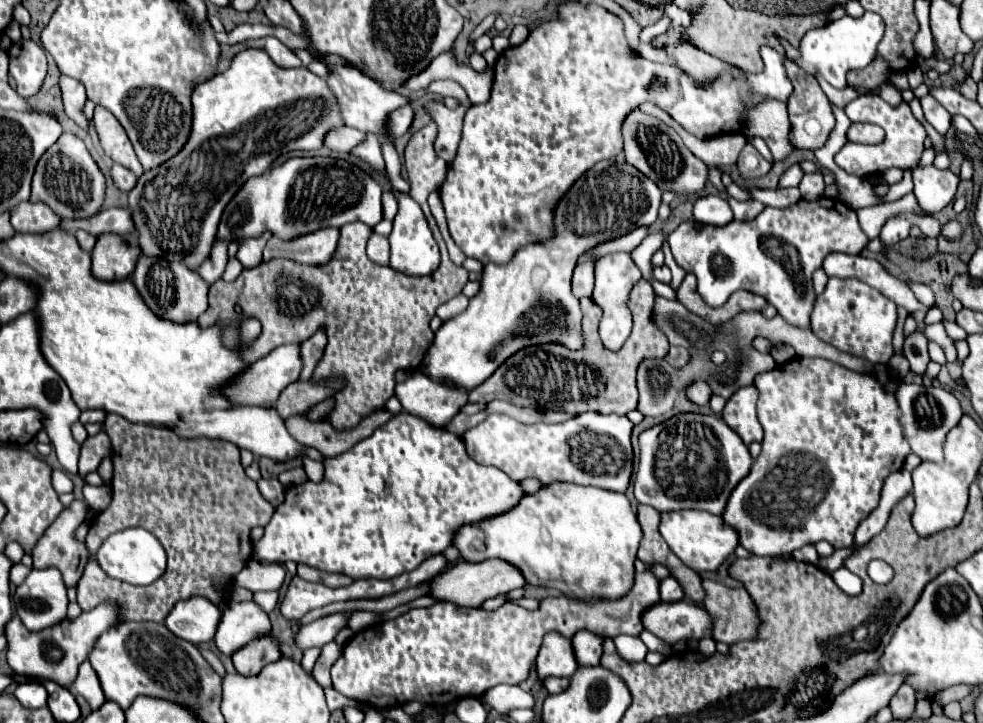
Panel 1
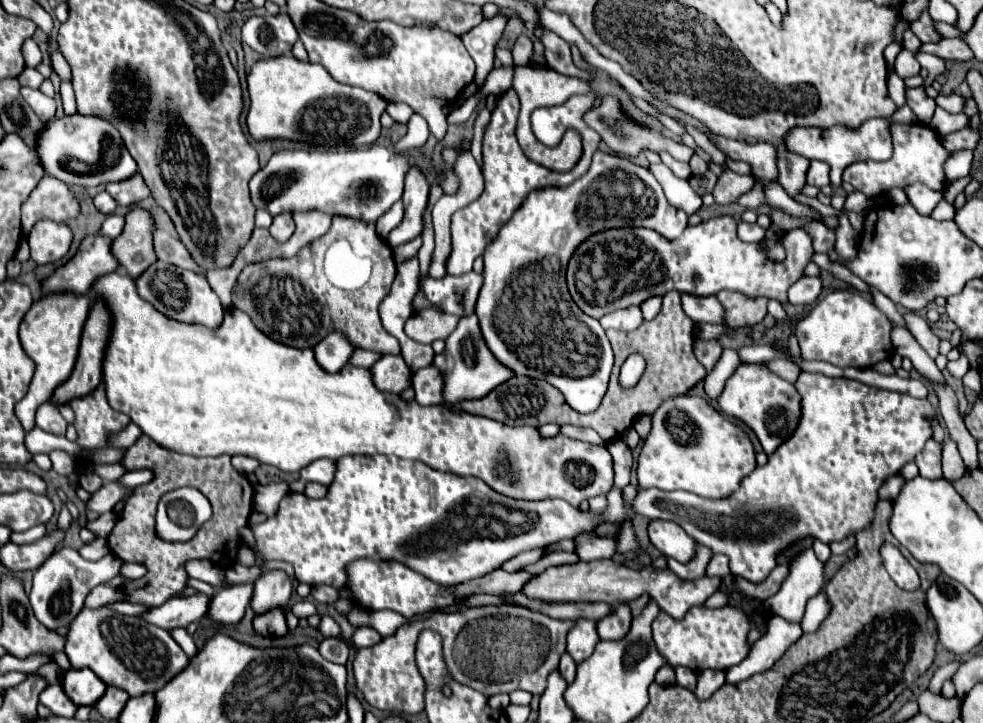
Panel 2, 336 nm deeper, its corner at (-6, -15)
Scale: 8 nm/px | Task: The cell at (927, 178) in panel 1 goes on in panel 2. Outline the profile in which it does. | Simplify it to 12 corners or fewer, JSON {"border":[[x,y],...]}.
{"border":[[925,184],[905,188],[919,214],[931,214],[943,200],[941,190]]}

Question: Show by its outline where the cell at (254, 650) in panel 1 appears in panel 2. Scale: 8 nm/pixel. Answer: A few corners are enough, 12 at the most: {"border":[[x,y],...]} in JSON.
{"border":[[283,610],[255,616],[253,628],[263,638],[285,636]]}

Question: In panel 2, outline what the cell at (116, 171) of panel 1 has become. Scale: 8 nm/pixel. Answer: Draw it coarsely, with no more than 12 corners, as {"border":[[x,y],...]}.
{"border":[[99,192],[93,202],[103,214],[111,214],[117,202],[109,192]]}

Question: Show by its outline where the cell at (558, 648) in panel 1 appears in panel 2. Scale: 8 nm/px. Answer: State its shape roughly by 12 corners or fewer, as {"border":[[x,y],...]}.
{"border":[[577,620],[567,654],[581,664],[599,642],[595,622]]}

